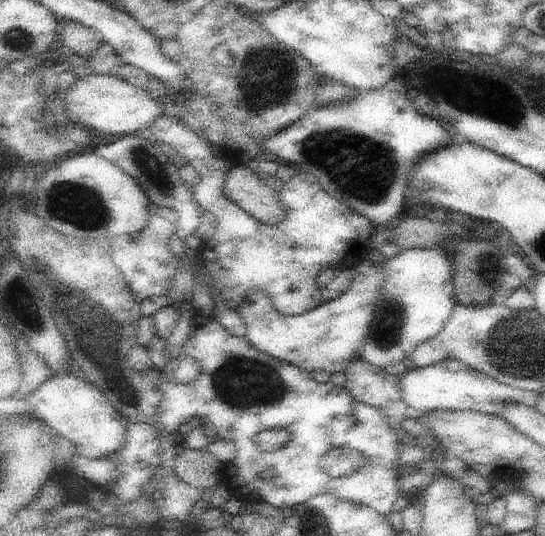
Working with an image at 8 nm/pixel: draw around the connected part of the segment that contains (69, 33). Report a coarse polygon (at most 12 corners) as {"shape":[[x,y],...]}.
{"shape":[[71,20],[59,34],[84,58],[106,43],[97,30]]}

